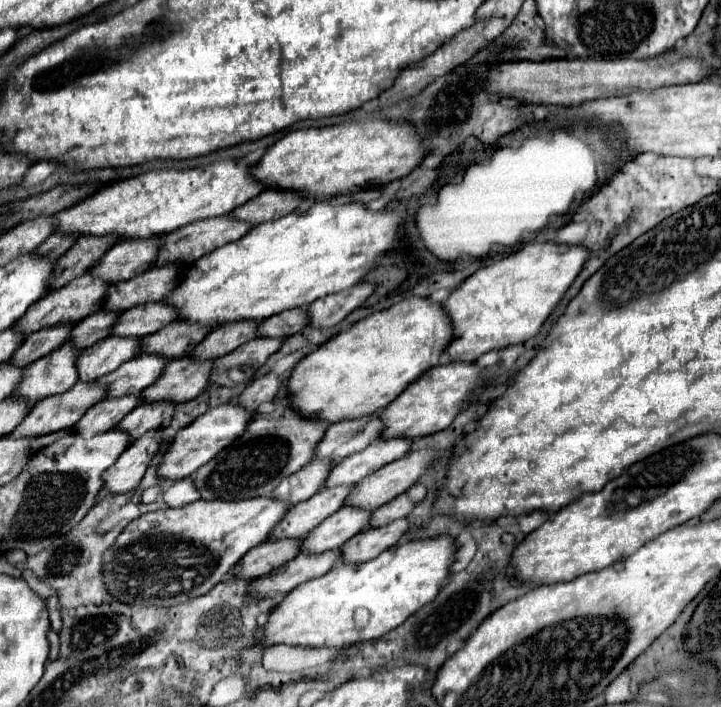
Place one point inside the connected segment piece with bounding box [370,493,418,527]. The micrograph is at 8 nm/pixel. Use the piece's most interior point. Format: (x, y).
(402, 506)

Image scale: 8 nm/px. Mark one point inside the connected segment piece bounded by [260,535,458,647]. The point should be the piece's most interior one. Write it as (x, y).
(353, 602)

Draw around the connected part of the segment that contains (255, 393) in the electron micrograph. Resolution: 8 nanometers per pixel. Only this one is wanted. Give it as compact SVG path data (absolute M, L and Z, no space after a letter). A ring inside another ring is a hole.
M266 373L264 377L252 381L244 393L238 397L238 403L246 405L246 409L256 409L260 403L264 401L272 401L276 397L276 393L280 391L280 385L282 385L282 379L280 375L276 373Z

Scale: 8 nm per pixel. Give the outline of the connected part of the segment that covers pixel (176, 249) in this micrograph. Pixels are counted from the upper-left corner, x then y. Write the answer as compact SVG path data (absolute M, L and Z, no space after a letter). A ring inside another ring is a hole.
M222 215L222 217L210 217L206 221L194 221L190 225L184 225L182 229L176 229L172 233L168 233L164 237L164 247L160 249L160 257L156 261L156 265L164 265L166 261L186 261L192 263L192 261L198 261L200 257L212 253L214 249L226 245L226 243L232 243L232 241L238 241L240 237L244 237L254 225L246 223L246 221L240 221L236 217L230 217L230 215Z

